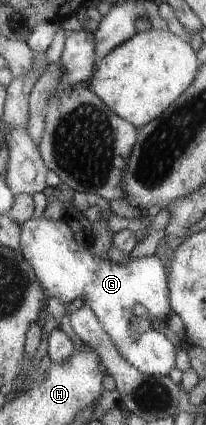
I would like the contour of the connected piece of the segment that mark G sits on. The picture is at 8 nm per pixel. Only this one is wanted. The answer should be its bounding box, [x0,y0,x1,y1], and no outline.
[20,216,177,377]

